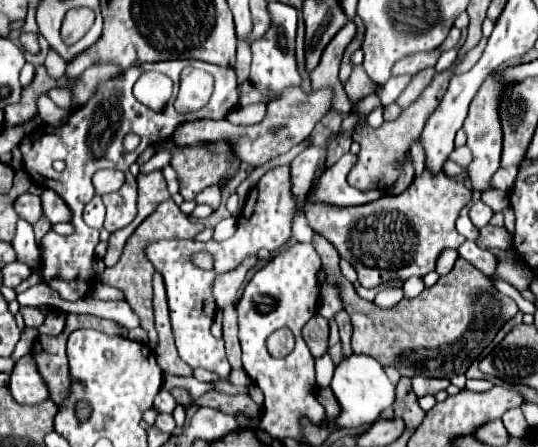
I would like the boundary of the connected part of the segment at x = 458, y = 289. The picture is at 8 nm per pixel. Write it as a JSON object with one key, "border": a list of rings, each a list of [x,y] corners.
{"border":[[[315,235],[313,247],[323,261],[325,283],[331,283],[341,291],[343,307],[351,317],[353,353],[371,355],[381,365],[401,367],[401,375],[405,377],[419,375],[451,379],[455,375],[463,375],[479,353],[493,341],[501,325],[519,311],[511,297],[499,293],[493,283],[481,275],[481,271],[461,257],[457,257],[455,267],[447,275],[439,277],[433,287],[427,287],[415,299],[403,297],[395,307],[383,309],[355,293],[353,283],[339,271],[337,249],[325,237]]]}

